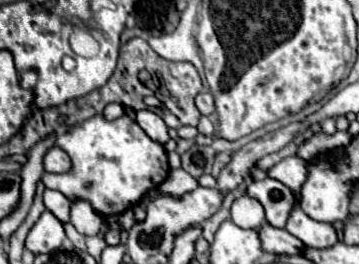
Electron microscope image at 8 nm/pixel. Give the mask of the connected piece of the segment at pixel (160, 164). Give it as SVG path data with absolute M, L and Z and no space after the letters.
M129 109L113 121L103 119L103 115L95 115L73 125L71 131L57 135L57 147L71 157L71 169L67 173L45 173L41 181L46 188L65 193L69 201L89 201L103 217L125 213L141 201L147 191L159 187L169 175L165 147L153 141L137 125L135 113Z

